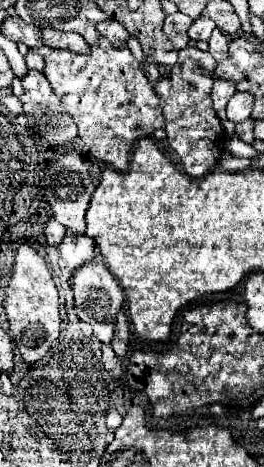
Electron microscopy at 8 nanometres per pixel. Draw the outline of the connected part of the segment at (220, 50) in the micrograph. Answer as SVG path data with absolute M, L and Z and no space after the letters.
M217 27L213 29L213 35L209 37L209 53L217 59L223 61L227 57L227 47L229 47L229 37L223 35Z

